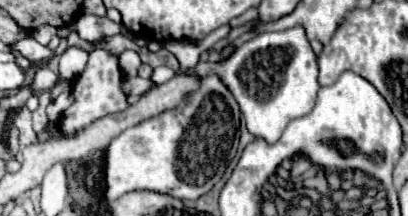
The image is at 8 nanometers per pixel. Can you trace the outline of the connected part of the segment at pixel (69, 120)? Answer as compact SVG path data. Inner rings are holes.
M94 49L94 51L90 51L90 55L92 55L92 59L88 61L86 69L74 81L74 87L72 87L76 101L70 109L64 111L64 115L60 119L64 131L80 131L82 127L86 127L86 123L92 123L94 119L100 119L102 115L118 113L118 111L128 107L126 97L120 89L122 73L118 67L118 59L114 55L110 55L108 51L102 51L102 49Z

